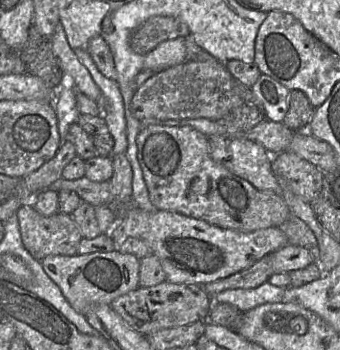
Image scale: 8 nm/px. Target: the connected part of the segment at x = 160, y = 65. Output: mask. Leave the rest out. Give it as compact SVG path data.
M183 37L161 42L144 55L144 70L160 72L187 61L187 51Z

